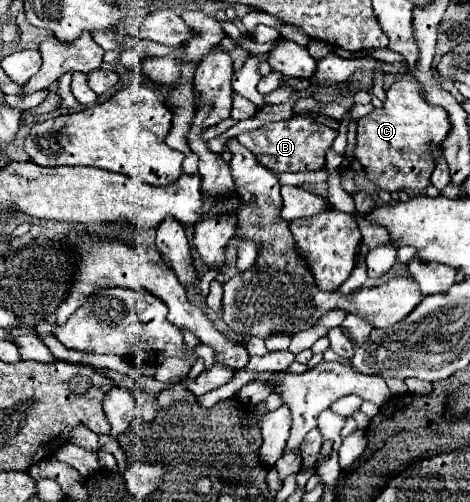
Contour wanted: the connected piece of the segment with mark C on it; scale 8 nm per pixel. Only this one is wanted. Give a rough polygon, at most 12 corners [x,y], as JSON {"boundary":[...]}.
{"boundary":[[409,76],[357,122],[355,158],[387,192],[425,190],[451,132]]}

